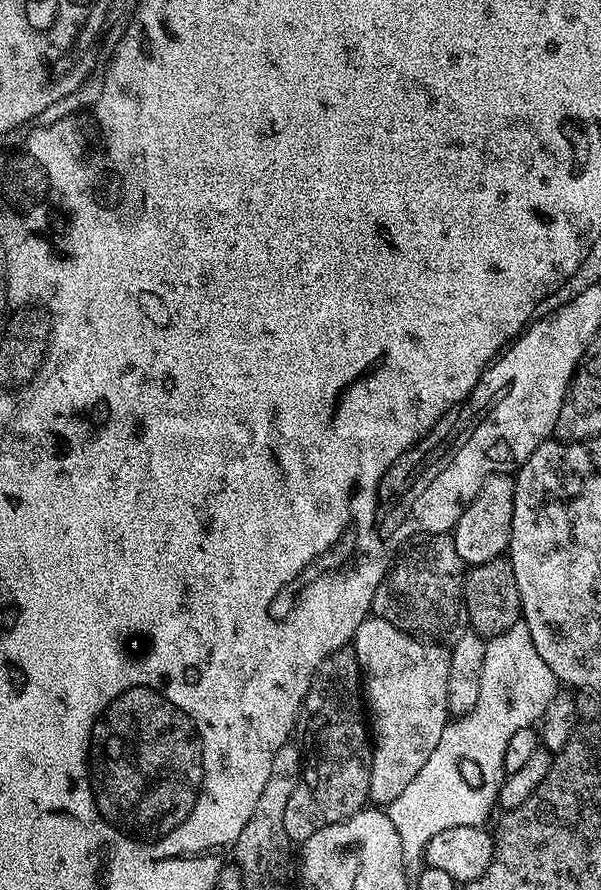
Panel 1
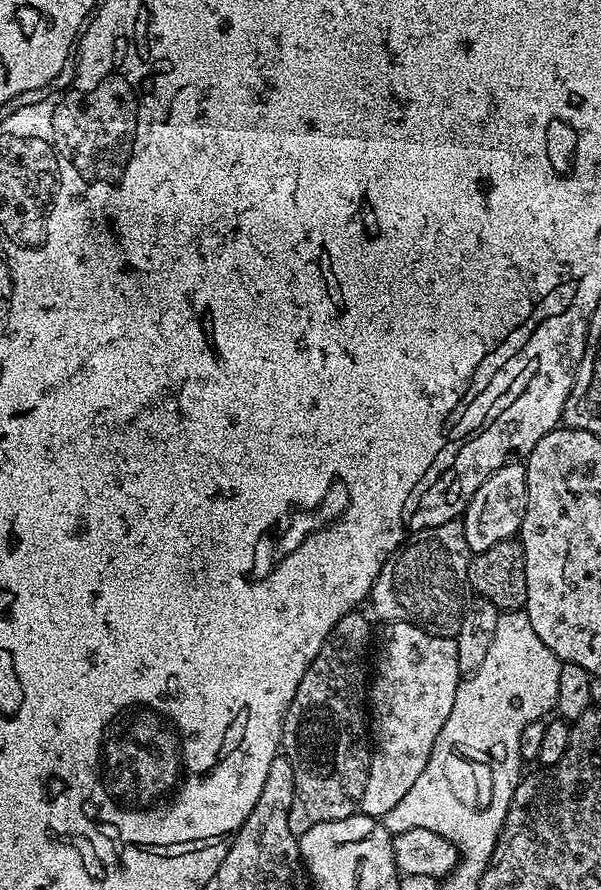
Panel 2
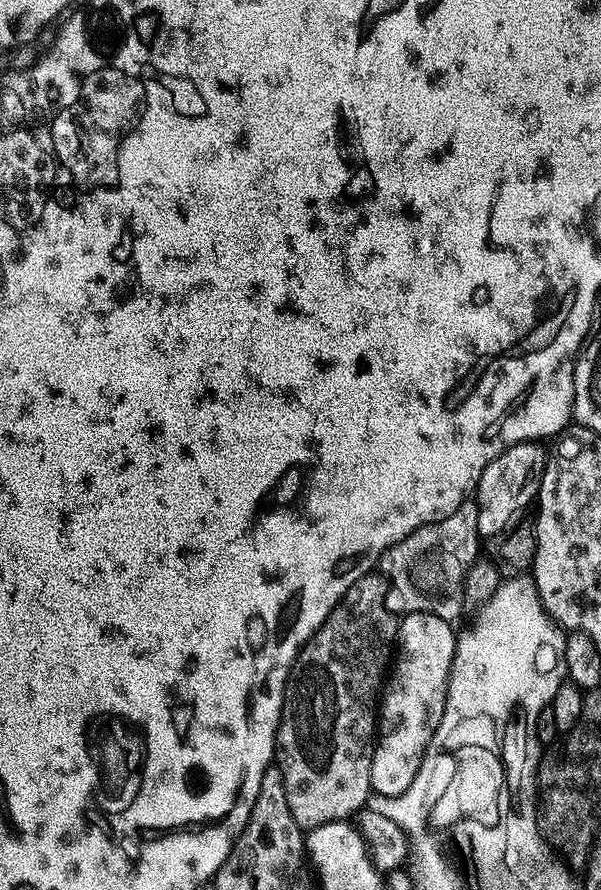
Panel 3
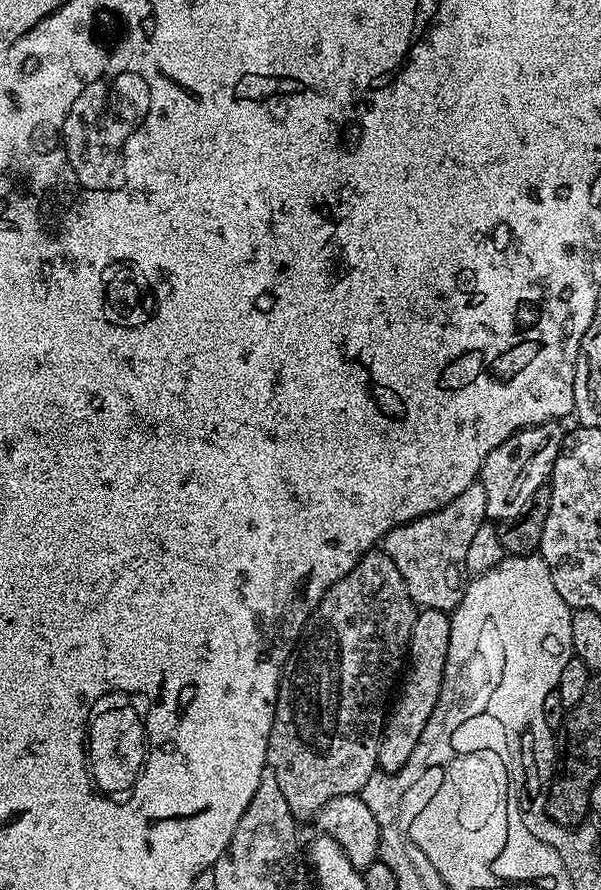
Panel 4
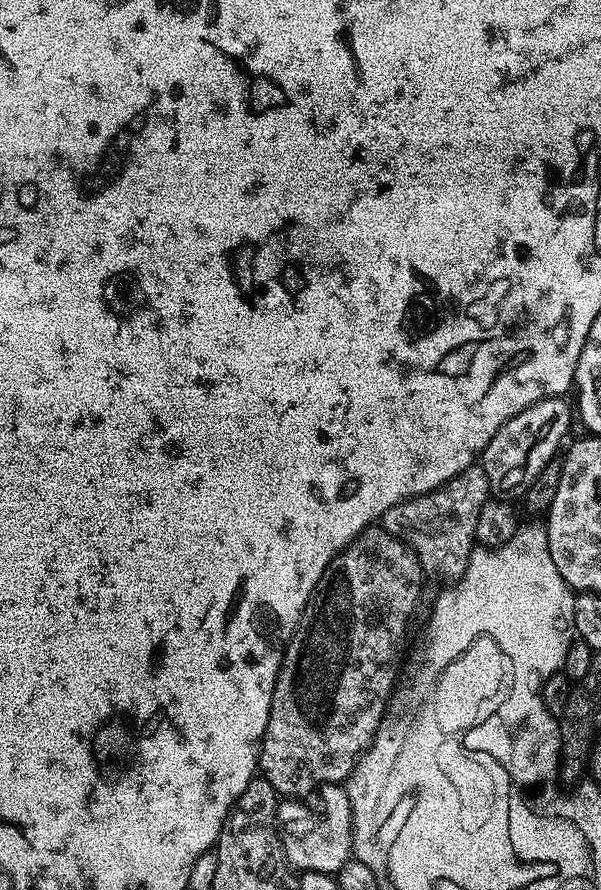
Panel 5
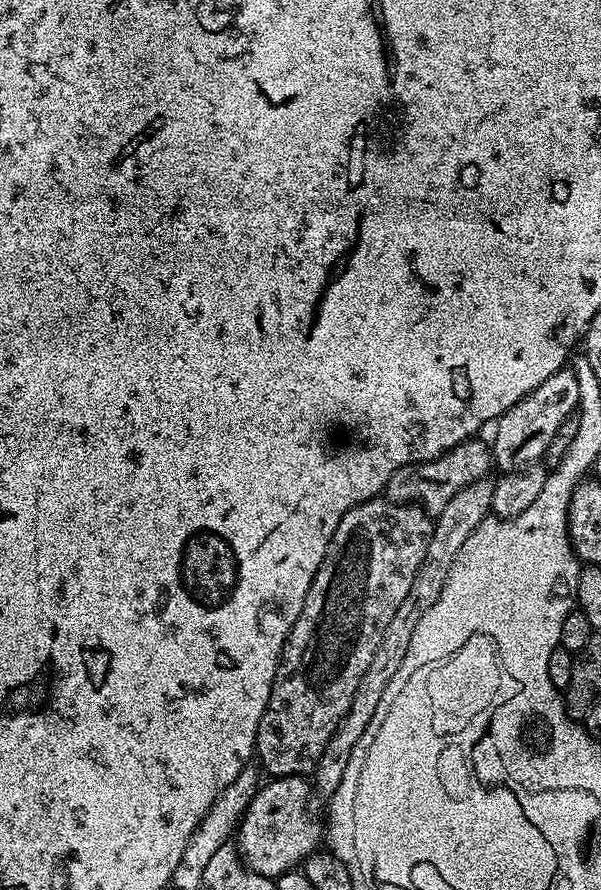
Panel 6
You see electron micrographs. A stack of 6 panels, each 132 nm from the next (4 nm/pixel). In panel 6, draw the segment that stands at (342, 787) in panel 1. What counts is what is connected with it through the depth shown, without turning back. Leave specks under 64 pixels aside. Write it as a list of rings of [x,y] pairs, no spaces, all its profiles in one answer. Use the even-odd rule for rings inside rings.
[[[386,498],[356,504],[342,522],[338,522],[328,553],[318,566],[314,582],[306,594],[306,602],[284,640],[268,705],[258,722],[256,752],[269,777],[304,776],[316,771],[316,759],[322,754],[326,742],[330,742],[346,710],[350,710],[358,682],[362,682],[362,674],[366,674],[366,666],[370,666],[378,642],[382,642],[386,626],[390,626],[398,606],[402,606],[416,572],[422,566],[422,558],[426,558],[433,523],[433,517],[423,508],[395,504]]]

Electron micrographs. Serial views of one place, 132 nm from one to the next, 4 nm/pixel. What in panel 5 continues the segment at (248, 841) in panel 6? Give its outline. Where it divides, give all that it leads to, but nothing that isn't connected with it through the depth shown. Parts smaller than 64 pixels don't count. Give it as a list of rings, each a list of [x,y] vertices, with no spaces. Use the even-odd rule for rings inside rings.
[[[340,784],[322,785],[318,789],[319,796],[324,807],[320,816],[299,799],[284,798],[279,801],[274,820],[277,825],[280,823],[278,835],[284,842],[284,855],[293,869],[335,874],[353,855],[350,798],[346,788]]]

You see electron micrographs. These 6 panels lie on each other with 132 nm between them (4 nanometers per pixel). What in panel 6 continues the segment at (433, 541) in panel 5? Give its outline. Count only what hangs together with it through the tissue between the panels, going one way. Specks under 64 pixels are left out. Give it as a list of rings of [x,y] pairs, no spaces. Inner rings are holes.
[[[480,439],[464,440],[437,460],[413,462],[407,464],[405,468],[398,469],[390,478],[386,489],[386,499],[395,504],[415,502],[429,514],[441,512],[450,502],[450,498],[458,494],[458,490],[485,479],[489,475],[488,471],[493,471],[494,461],[489,441]]]

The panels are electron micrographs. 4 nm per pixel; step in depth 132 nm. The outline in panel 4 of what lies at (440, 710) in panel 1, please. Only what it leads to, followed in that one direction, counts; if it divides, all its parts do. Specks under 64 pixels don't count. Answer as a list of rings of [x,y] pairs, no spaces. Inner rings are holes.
[[[420,608],[416,613],[414,630],[410,630],[410,642],[406,653],[407,671],[416,673],[403,677],[404,685],[403,680],[399,685],[400,697],[396,701],[391,701],[390,711],[384,722],[378,764],[385,772],[393,773],[408,761],[410,754],[414,754],[414,746],[418,746],[418,738],[422,738],[422,730],[426,730],[426,722],[430,722],[430,714],[438,702],[440,683],[446,670],[446,650],[450,642],[451,621],[451,615],[442,610]]]

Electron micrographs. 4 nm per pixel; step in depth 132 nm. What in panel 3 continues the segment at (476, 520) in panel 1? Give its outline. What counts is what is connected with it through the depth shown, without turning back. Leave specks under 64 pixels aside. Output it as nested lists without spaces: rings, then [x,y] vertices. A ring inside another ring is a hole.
[[[536,442],[515,444],[510,446],[486,470],[482,470],[482,478],[478,482],[474,493],[474,499],[478,506],[478,530],[481,537],[487,538],[498,534],[506,522],[510,522],[515,516],[521,515],[524,508],[533,503],[536,494],[540,490],[540,479],[544,473],[544,461],[546,452],[540,449],[541,445]]]

